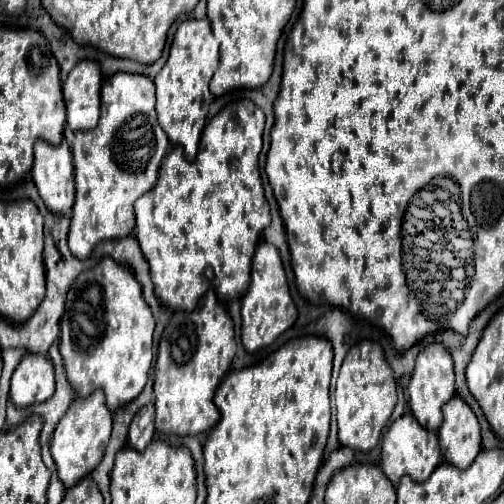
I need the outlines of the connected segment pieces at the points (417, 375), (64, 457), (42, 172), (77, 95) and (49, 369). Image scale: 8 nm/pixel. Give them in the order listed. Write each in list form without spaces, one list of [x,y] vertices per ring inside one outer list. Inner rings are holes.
[[[438,342],[428,344],[424,350],[420,350],[420,354],[416,358],[414,374],[412,374],[410,384],[408,384],[410,408],[412,408],[412,414],[416,416],[416,420],[422,424],[422,428],[426,428],[430,432],[438,432],[438,428],[442,424],[442,406],[454,394],[456,394],[456,388],[454,388],[454,362],[452,362],[450,352]]]
[[[96,390],[88,398],[76,398],[70,404],[66,416],[58,422],[54,436],[52,436],[52,458],[58,468],[58,478],[66,488],[72,488],[78,480],[88,476],[98,462],[102,460],[102,452],[110,440],[112,432],[112,414],[104,404],[104,392]]]
[[[38,140],[34,146],[32,178],[46,208],[54,214],[68,214],[74,204],[74,168],[68,142],[50,146]]]
[[[92,60],[78,62],[62,84],[68,126],[76,130],[90,130],[100,116],[100,66]]]
[[[26,354],[12,374],[10,398],[18,408],[44,402],[54,394],[54,366],[46,356]]]

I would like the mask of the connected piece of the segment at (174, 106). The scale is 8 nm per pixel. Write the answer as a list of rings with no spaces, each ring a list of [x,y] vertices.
[[[206,18],[184,20],[174,34],[166,66],[154,78],[158,122],[166,130],[170,142],[182,146],[186,160],[194,160],[194,156],[198,154],[200,134],[206,124],[208,106],[214,100],[214,96],[208,90],[208,84],[218,66],[218,56],[218,42],[212,36],[210,22]]]

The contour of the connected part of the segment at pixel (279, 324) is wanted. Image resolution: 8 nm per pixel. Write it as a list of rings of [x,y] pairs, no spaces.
[[[262,242],[256,248],[252,260],[252,282],[248,292],[241,298],[241,340],[248,352],[256,352],[272,344],[284,330],[288,330],[296,320],[296,306],[286,284],[286,274],[282,268],[280,254],[274,246]]]

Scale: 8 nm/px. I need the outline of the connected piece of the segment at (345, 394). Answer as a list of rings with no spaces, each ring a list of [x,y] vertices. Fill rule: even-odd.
[[[364,340],[350,348],[340,368],[338,384],[336,384],[336,418],[338,418],[338,440],[342,446],[368,452],[372,450],[384,426],[390,420],[390,414],[396,406],[396,380],[394,372],[388,366],[384,352],[378,342]]]

